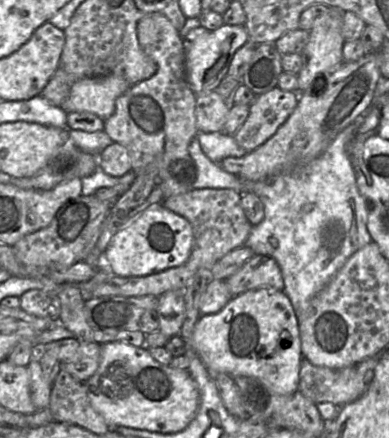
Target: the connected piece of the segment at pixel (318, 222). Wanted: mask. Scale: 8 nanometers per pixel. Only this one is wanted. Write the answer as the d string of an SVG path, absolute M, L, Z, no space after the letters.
M364 112L344 128L317 158L267 181L243 179L220 167L219 163L225 158L247 154L232 135L198 133L189 145L189 154L196 166L193 189L233 189L240 194L252 192L264 203L265 218L253 226L243 246L250 247L256 255L267 255L278 262L285 282L284 291L297 316L308 308L313 297L356 251L373 242L367 227L368 202L358 189L356 174L347 154L347 144L363 119Z

